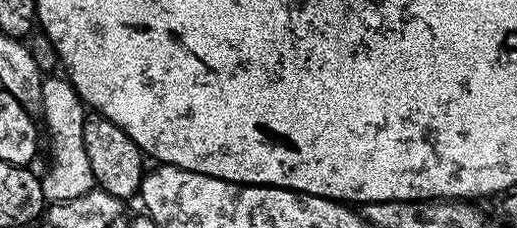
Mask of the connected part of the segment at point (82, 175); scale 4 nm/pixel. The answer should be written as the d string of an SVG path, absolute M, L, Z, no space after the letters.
M49 76L44 79L42 84L42 108L40 113L43 118L43 130L49 133L49 171L43 174L41 178L41 187L45 193L46 199L50 203L62 202L63 200L75 200L75 196L83 196L87 191L94 189L95 183L91 164L87 160L87 148L83 148L83 124L87 107L81 98L75 92L73 83L68 77Z

